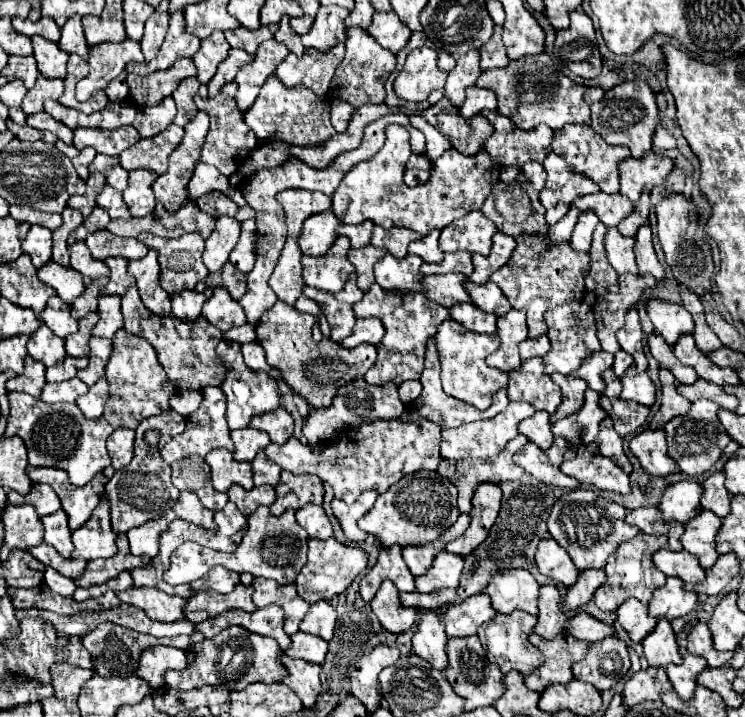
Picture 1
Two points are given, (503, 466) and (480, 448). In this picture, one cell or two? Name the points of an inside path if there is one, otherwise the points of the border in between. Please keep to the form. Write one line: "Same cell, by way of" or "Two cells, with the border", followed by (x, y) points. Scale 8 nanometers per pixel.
Two cells, with the border (458, 462), (464, 462), (467, 459), (492, 462), (498, 458), (498, 455), (506, 448), (506, 445), (519, 434)

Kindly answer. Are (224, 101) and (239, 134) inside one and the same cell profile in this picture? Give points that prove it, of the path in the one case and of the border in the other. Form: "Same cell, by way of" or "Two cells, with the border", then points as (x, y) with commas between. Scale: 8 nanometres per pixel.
Same cell, by way of (226, 118)

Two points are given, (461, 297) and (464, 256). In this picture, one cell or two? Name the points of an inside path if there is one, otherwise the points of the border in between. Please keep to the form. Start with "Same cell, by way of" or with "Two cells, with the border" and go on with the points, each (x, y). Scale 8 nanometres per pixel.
Two cells, with the border (425, 276), (431, 274), (457, 273), (466, 275), (466, 277), (469, 278)

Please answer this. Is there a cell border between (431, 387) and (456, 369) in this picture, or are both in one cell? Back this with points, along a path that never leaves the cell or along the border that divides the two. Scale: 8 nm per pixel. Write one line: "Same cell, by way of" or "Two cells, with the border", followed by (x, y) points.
Two cells, with the border (435, 336), (436, 347), (441, 360), (441, 379), (444, 391), (453, 398), (461, 399), (474, 406)

